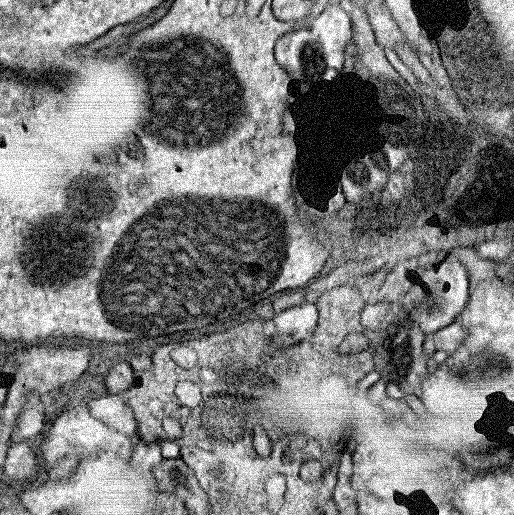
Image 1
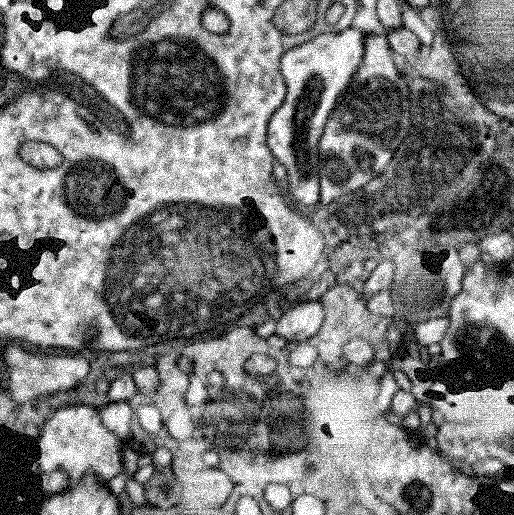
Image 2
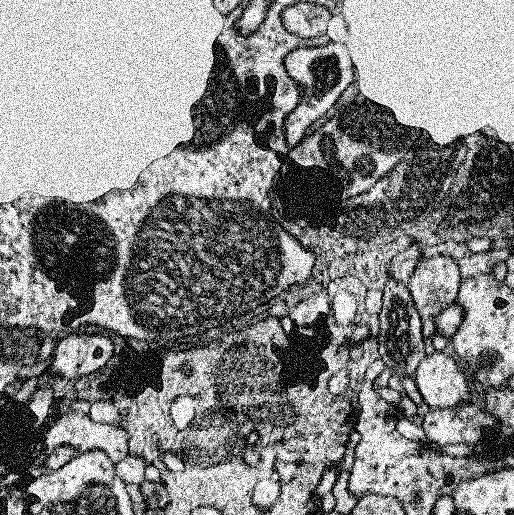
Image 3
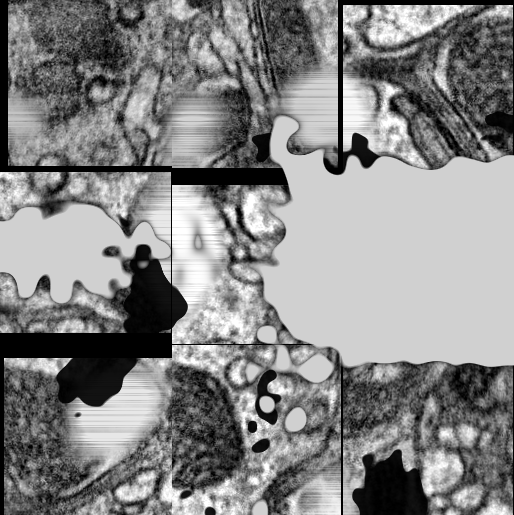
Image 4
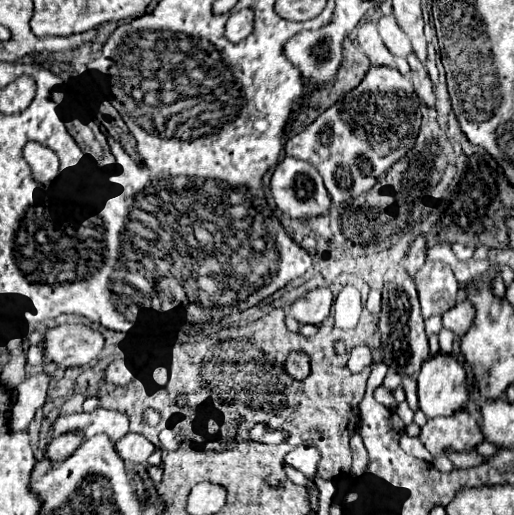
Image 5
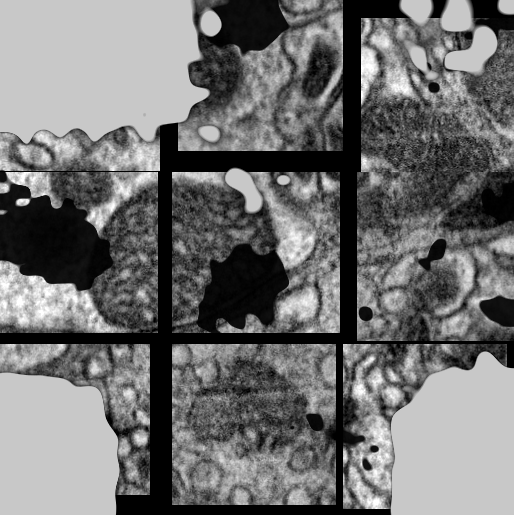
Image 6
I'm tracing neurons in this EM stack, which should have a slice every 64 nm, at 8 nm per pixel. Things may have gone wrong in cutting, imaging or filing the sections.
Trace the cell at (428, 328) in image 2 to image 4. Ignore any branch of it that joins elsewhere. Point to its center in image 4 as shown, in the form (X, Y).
(470, 496)

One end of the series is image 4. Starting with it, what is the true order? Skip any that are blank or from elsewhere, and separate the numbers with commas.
4, 5, 3, 1, 6, 2

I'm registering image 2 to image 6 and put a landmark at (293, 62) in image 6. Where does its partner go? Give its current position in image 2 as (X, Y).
(287, 83)

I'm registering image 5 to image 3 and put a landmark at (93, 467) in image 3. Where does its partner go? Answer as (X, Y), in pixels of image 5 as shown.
(92, 462)

